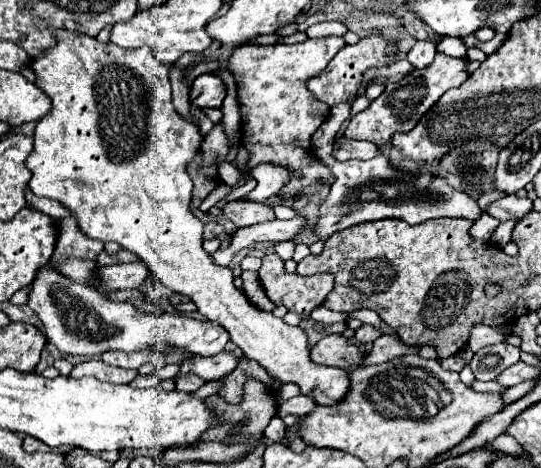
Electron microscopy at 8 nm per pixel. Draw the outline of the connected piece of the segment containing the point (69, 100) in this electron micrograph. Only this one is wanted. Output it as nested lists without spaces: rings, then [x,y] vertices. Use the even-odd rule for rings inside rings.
[[[55,31],[55,47],[47,49],[31,63],[35,85],[51,97],[51,111],[37,123],[33,133],[33,151],[27,157],[27,169],[33,173],[29,189],[37,197],[49,197],[73,211],[79,229],[103,243],[115,241],[123,249],[135,253],[153,269],[155,277],[173,293],[187,295],[199,313],[227,329],[231,341],[247,359],[257,361],[267,373],[281,383],[295,383],[301,395],[311,397],[317,405],[337,405],[349,389],[349,373],[339,367],[323,367],[311,361],[311,347],[301,327],[291,327],[273,313],[261,311],[235,289],[233,273],[227,267],[213,263],[211,255],[201,247],[203,223],[191,213],[189,201],[193,181],[187,173],[187,163],[195,157],[201,145],[199,129],[181,119],[171,101],[169,67],[155,61],[147,47],[119,49],[111,43],[99,43],[95,37]]]

